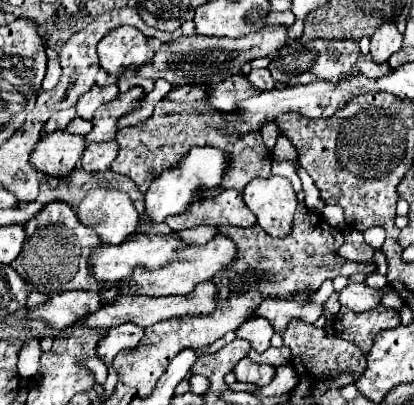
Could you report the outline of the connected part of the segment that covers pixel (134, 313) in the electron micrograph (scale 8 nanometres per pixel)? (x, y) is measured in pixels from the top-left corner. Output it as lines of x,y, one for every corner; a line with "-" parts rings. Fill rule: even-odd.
204,281
200,287
196,287
188,295
166,295
166,297
142,297
142,295
122,295
114,303
102,307
100,311
88,315
86,325
88,327
116,327
122,323
136,323
140,327
154,325
158,321
166,321
172,317
184,317
184,315
210,315
212,307
216,307
216,283

